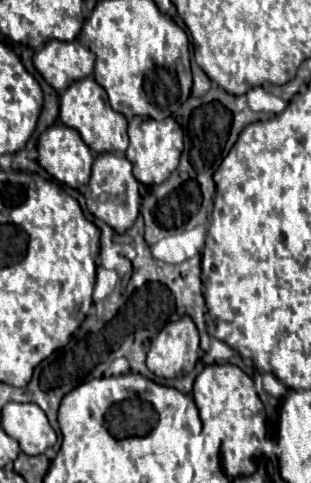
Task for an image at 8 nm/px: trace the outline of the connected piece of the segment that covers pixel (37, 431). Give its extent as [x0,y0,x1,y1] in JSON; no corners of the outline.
[2,403,56,455]

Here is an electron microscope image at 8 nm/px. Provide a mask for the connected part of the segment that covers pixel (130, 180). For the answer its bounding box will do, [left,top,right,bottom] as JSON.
[86,153,140,233]

